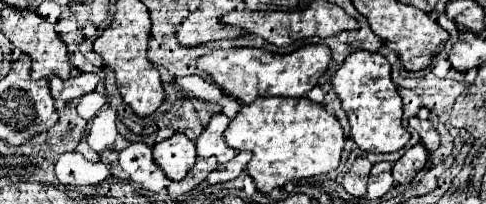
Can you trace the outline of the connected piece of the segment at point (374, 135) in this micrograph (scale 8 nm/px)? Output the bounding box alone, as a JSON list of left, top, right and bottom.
[331,51,409,153]

